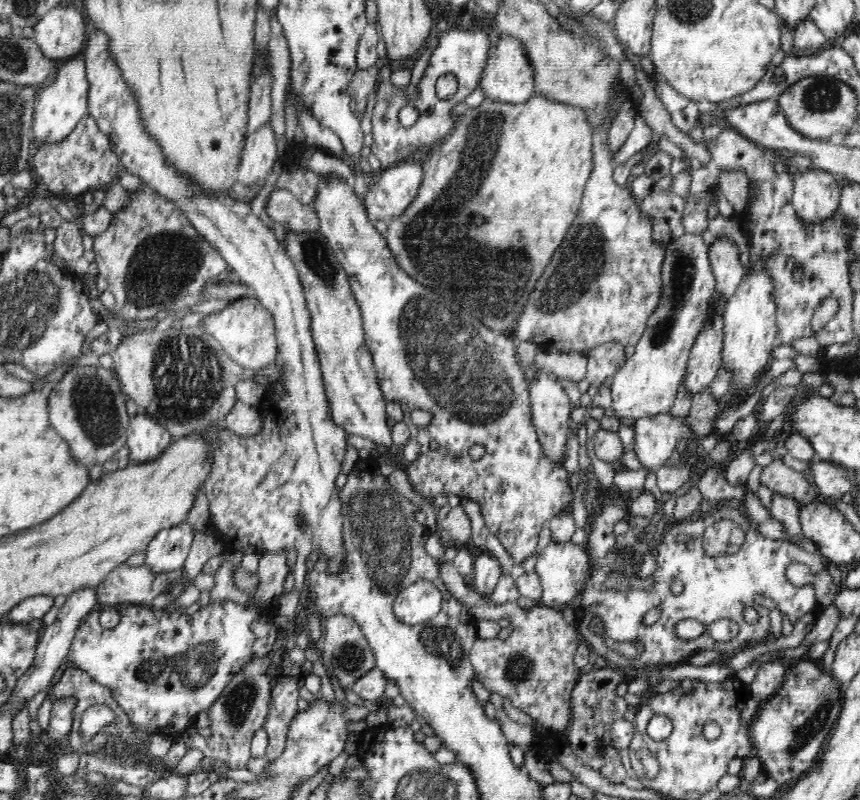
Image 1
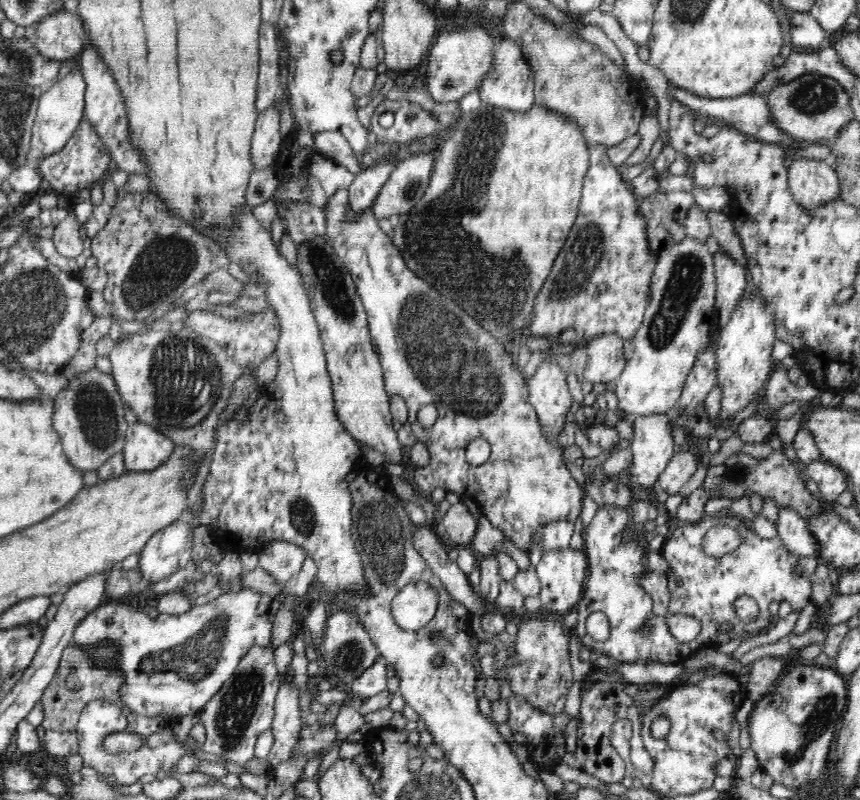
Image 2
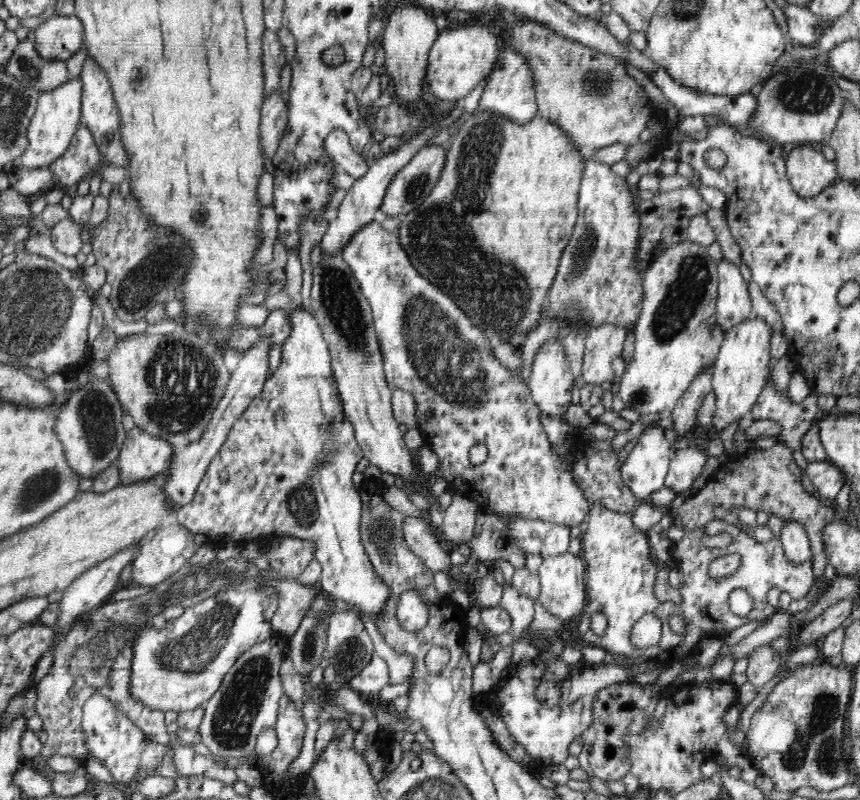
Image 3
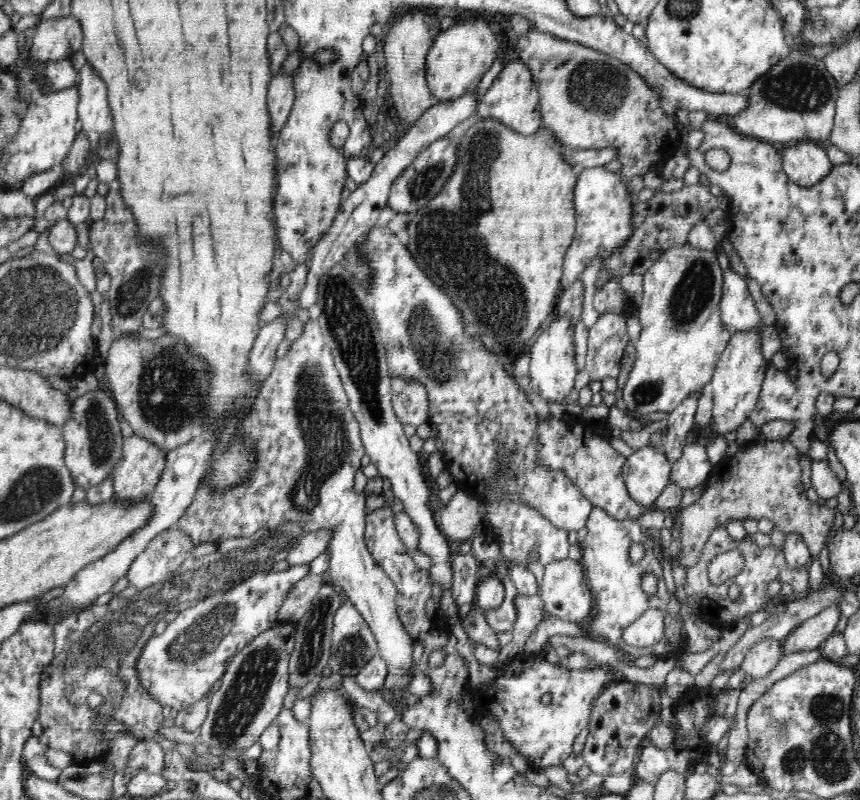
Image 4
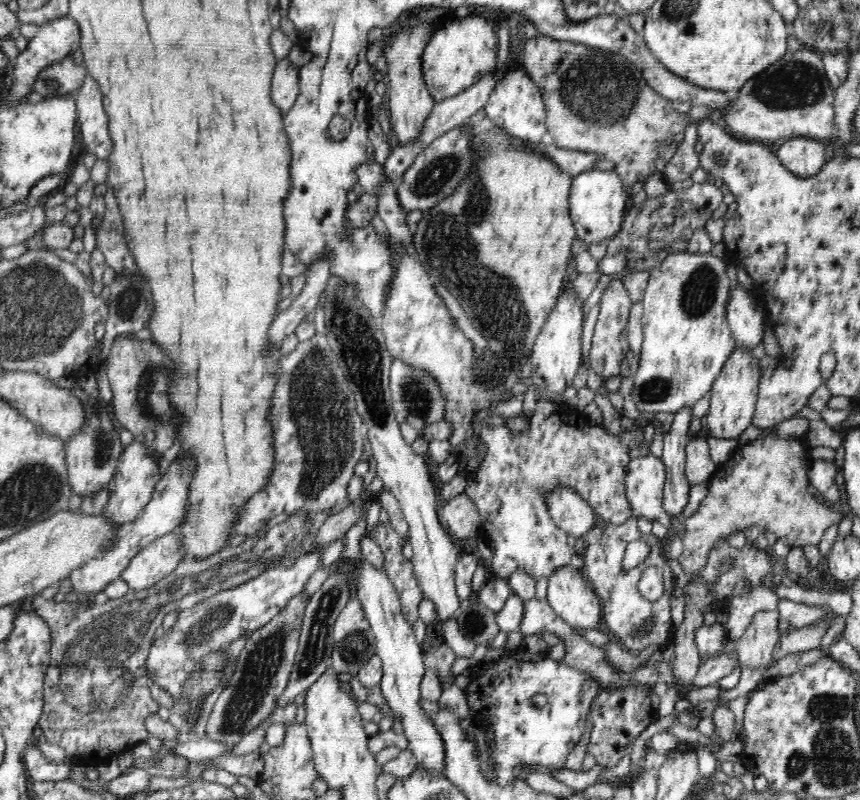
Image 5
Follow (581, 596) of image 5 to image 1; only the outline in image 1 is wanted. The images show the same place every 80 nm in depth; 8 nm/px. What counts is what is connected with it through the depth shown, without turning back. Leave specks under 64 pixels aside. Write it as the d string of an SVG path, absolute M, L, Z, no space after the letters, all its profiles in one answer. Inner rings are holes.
M550 542L537 556L535 572L538 574L541 588L543 589L539 606L564 610L574 605L580 594L585 590L587 581L590 579L592 566L584 545L568 542Z

